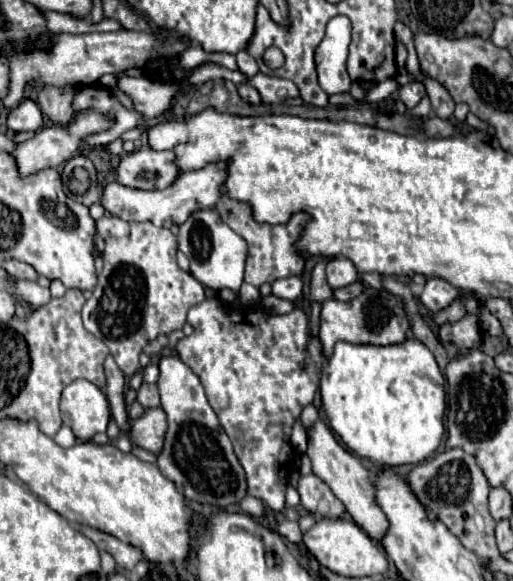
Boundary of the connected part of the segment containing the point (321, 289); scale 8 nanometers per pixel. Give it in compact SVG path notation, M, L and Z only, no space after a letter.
M318 262L312 270L312 278L310 282L310 295L309 300L317 300L317 302L323 302L323 300L329 300L333 290L331 290L326 279L326 265L323 262Z

